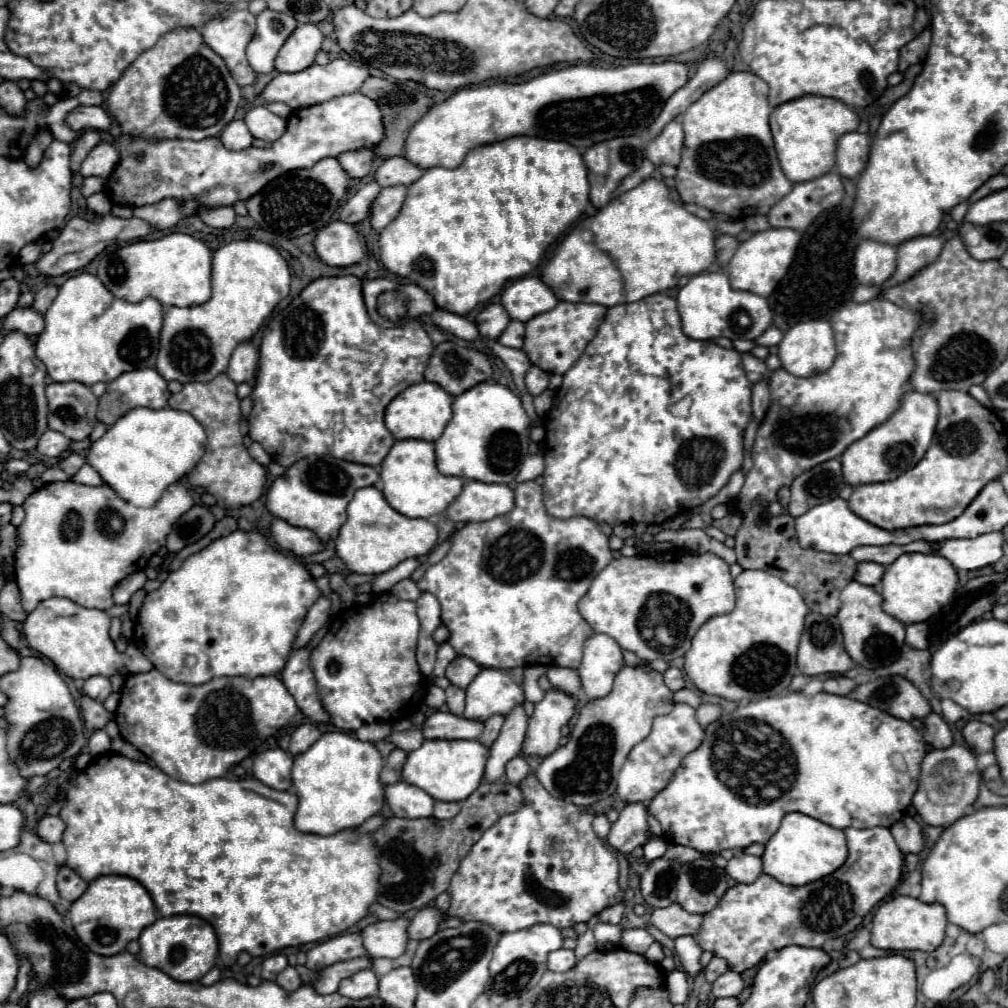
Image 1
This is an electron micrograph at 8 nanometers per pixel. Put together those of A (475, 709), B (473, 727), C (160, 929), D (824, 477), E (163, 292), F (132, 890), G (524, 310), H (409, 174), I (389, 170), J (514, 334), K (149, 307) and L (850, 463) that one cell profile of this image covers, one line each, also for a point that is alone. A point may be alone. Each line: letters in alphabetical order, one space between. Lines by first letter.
A
B
C
D
E
F
G
H I
J
K
L

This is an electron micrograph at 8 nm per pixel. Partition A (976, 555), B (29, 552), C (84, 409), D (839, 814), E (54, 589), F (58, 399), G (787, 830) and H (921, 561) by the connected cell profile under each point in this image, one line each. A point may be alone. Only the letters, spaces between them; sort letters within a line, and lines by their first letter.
A
B E
C F
D
G
H

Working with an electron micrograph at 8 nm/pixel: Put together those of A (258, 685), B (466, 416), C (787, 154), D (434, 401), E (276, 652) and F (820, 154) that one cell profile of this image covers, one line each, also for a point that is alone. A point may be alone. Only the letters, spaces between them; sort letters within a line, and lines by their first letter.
A
B
C F
D
E

